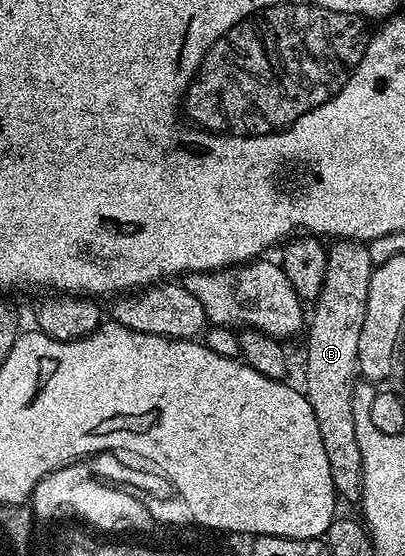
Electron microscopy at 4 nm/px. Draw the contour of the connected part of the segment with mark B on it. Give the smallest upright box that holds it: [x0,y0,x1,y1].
[304,239,375,500]

